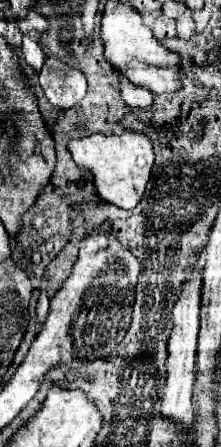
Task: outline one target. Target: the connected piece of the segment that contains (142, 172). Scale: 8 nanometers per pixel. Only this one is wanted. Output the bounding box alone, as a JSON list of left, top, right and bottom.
[69,130,155,210]

